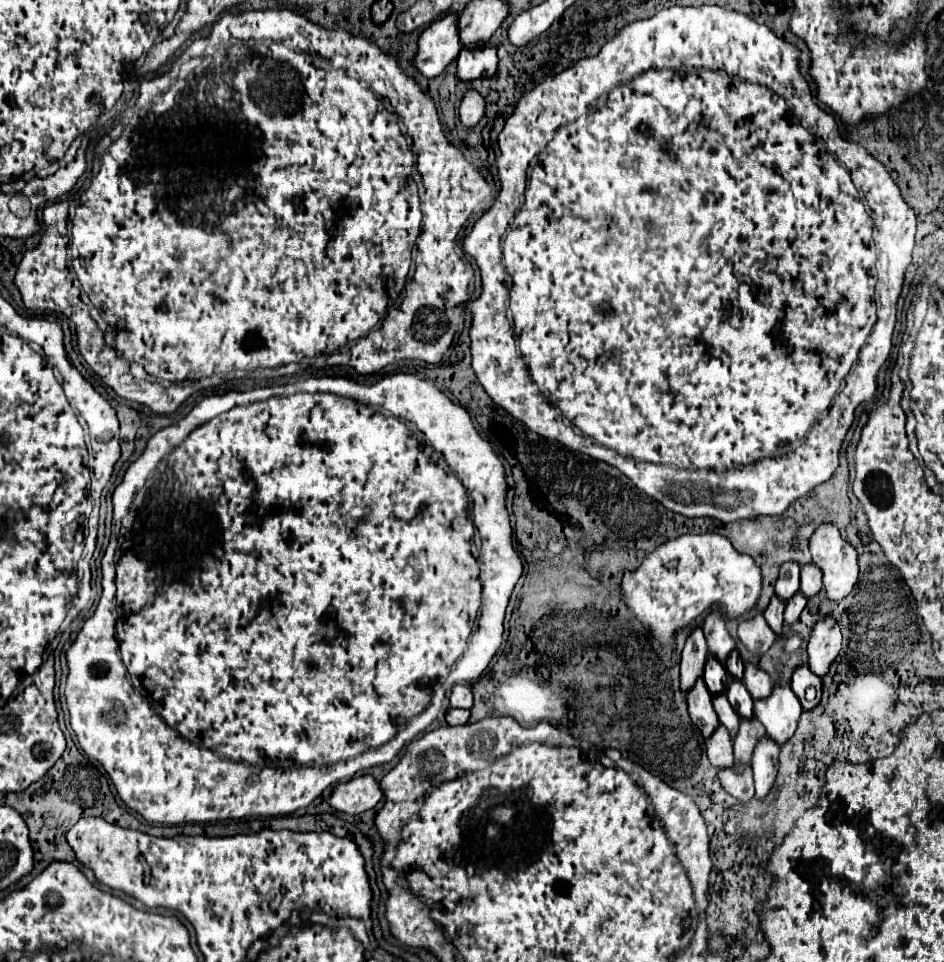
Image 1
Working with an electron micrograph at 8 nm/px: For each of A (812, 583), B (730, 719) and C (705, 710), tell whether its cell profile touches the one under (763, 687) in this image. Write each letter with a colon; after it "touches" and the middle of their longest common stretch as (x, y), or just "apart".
A: apart
B: apart
C: apart

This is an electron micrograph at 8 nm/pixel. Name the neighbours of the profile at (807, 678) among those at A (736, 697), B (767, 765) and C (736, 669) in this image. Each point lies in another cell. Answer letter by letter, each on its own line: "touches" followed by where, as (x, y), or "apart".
A: apart
B: apart
C: apart

